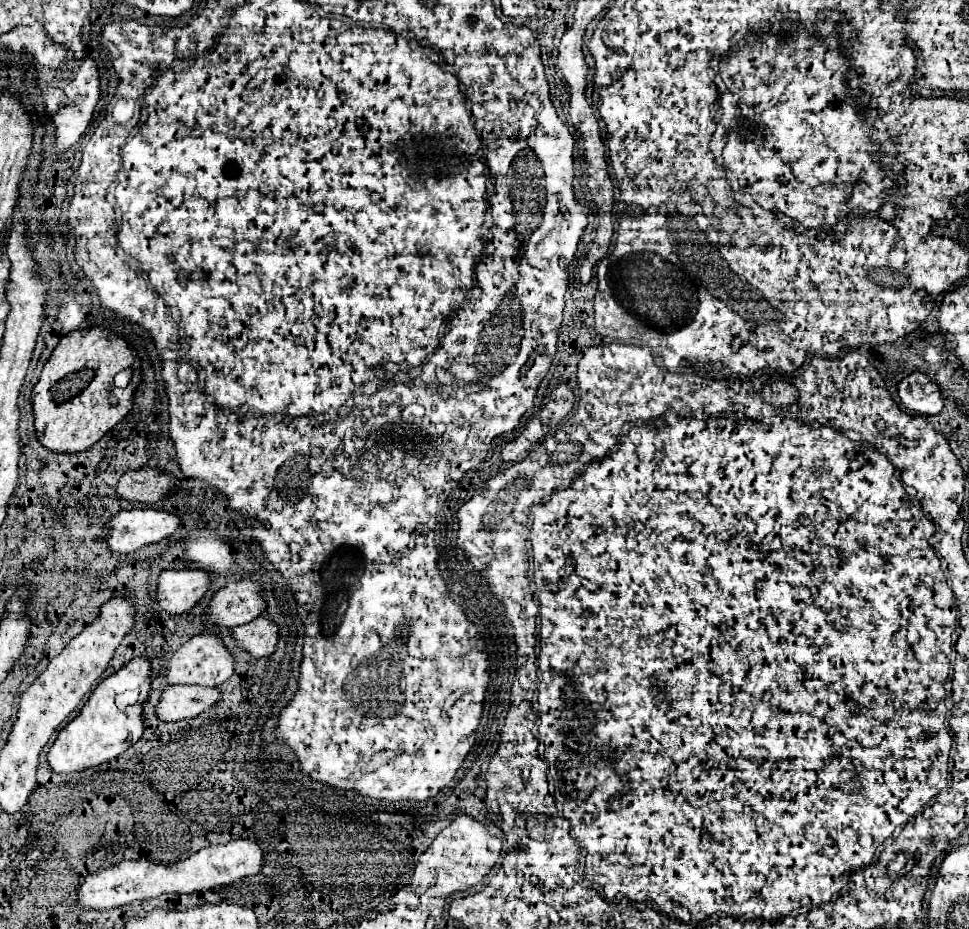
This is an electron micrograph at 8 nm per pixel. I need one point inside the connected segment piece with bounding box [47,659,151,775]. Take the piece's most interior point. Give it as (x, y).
(110, 721)

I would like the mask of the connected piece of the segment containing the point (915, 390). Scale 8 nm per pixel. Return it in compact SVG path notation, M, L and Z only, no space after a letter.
M913 371L899 381L901 403L917 415L937 415L943 409L943 399L939 387L927 379L923 373Z

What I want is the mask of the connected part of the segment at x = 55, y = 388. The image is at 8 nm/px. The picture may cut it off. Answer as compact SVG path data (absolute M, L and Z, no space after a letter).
M101 327L67 333L53 349L53 355L45 363L39 381L31 391L35 435L39 443L55 453L79 453L93 447L131 411L131 397L139 377L125 389L117 389L113 377L119 371L133 367L139 367L135 353L115 333Z

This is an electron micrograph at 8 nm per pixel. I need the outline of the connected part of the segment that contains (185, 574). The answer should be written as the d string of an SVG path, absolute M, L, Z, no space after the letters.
M165 569L157 583L155 603L167 613L189 611L209 589L211 577L201 569Z

